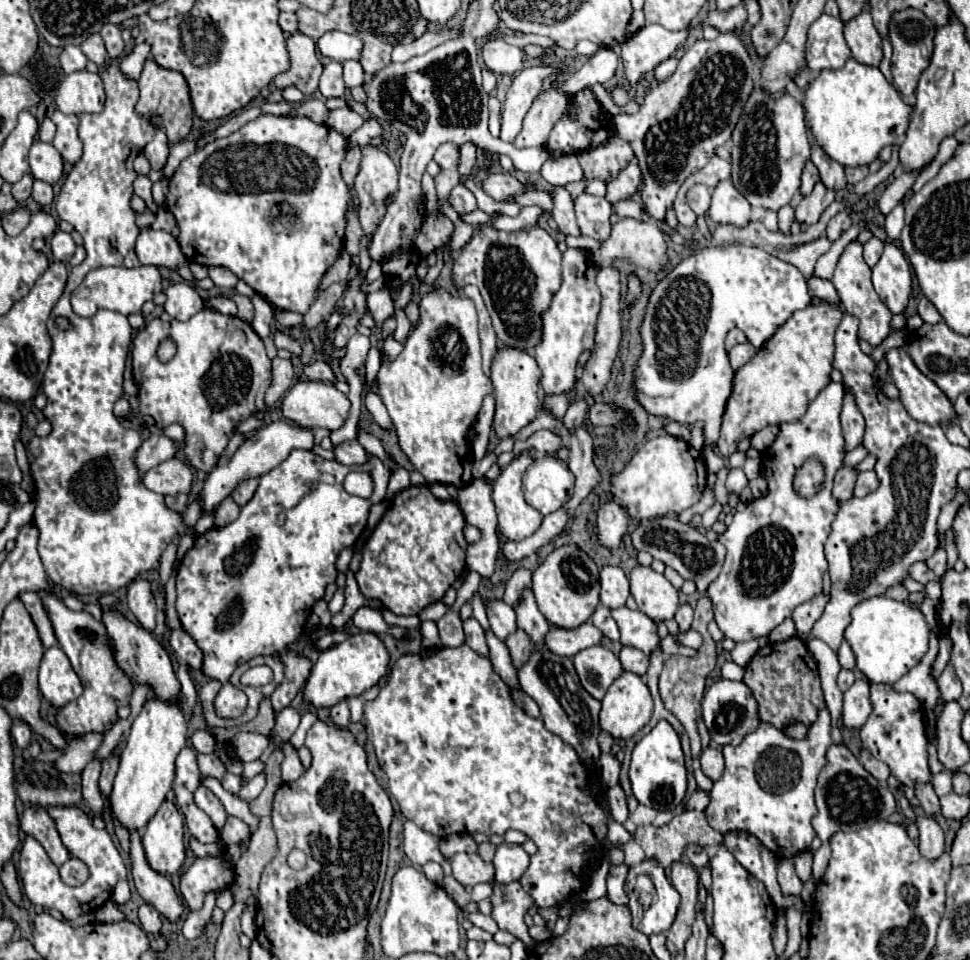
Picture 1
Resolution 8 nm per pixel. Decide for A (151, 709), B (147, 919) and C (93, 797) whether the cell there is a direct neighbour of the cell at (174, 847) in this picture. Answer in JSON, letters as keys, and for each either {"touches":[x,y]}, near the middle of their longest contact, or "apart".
{"A":{"touches":[154,814]},"B":"apart","C":"apart"}

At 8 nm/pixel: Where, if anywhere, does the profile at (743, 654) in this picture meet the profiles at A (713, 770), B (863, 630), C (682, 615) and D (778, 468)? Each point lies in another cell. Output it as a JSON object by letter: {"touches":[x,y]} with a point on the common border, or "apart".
{"A":"apart","B":"apart","C":"apart","D":{"touches":[751,638]}}

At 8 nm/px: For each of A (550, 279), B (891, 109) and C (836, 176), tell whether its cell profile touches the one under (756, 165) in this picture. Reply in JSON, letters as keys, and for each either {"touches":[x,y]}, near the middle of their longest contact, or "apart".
{"A":"apart","B":{"touches":[804,120]},"C":{"touches":[811,151]}}

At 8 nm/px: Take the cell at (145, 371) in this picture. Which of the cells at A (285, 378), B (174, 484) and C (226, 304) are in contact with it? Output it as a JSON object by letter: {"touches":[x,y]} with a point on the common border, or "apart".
{"A":{"touches":[269,386]},"B":{"touches":[190,466]},"C":{"touches":[219,311]}}

